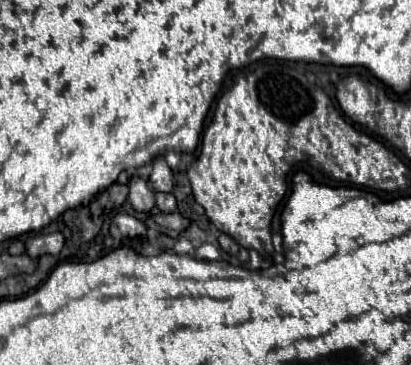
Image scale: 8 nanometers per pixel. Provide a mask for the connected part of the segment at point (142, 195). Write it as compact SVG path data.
M132 176L128 182L128 188L130 188L128 198L130 198L130 204L134 206L136 212L148 212L154 208L154 192L148 188L146 180Z

